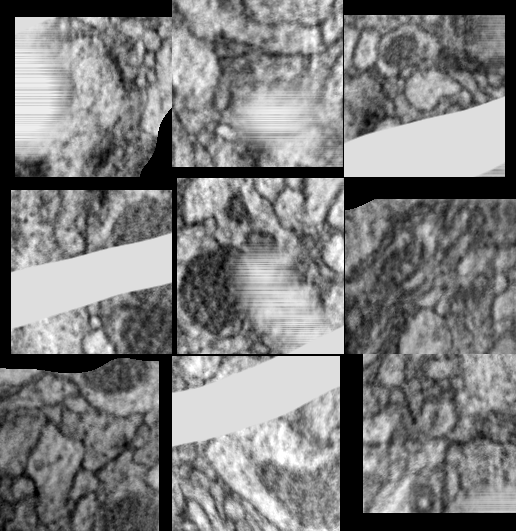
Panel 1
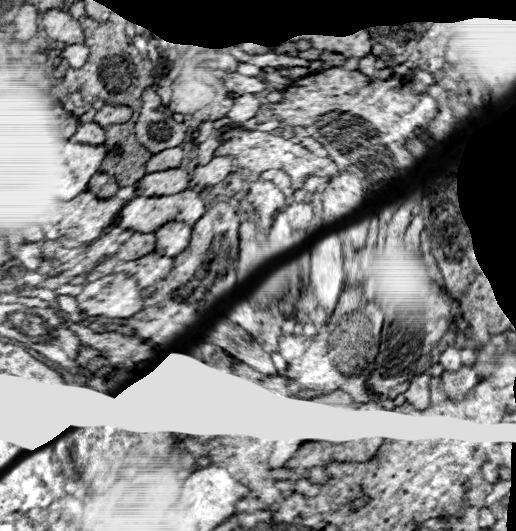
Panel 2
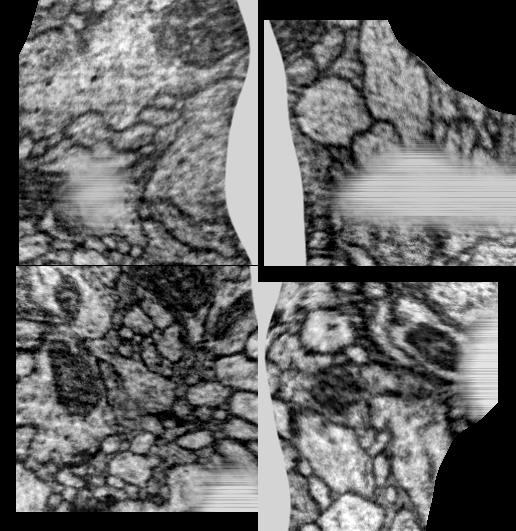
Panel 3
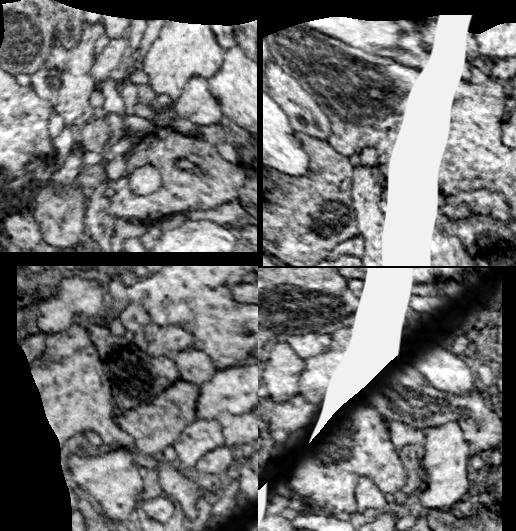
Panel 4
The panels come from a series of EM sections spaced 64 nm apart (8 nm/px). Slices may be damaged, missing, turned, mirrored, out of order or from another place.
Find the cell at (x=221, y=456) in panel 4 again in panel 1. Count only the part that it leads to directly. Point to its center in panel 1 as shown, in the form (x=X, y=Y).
(x=367, y=50)

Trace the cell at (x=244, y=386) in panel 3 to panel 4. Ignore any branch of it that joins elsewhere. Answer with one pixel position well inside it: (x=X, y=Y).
(x=236, y=391)

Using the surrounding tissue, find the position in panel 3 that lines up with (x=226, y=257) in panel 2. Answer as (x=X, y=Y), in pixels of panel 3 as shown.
(x=213, y=324)

